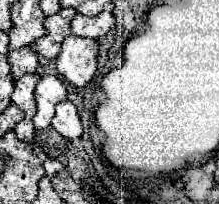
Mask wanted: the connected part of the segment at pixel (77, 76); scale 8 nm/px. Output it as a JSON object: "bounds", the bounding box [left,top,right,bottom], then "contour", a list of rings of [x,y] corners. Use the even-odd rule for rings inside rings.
{"bounds":[57,36,97,86],"contour":[[[67,36],[57,56],[57,72],[73,86],[85,86],[97,70],[97,52],[97,40]]]}

